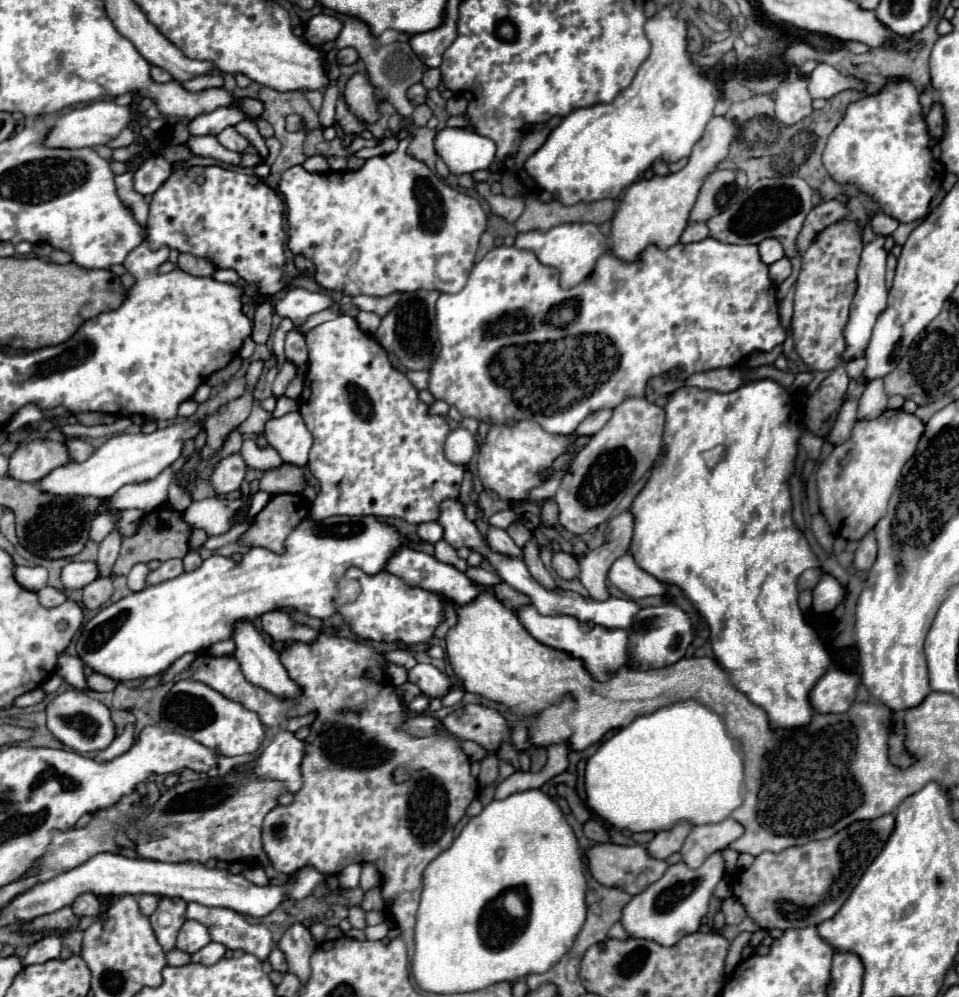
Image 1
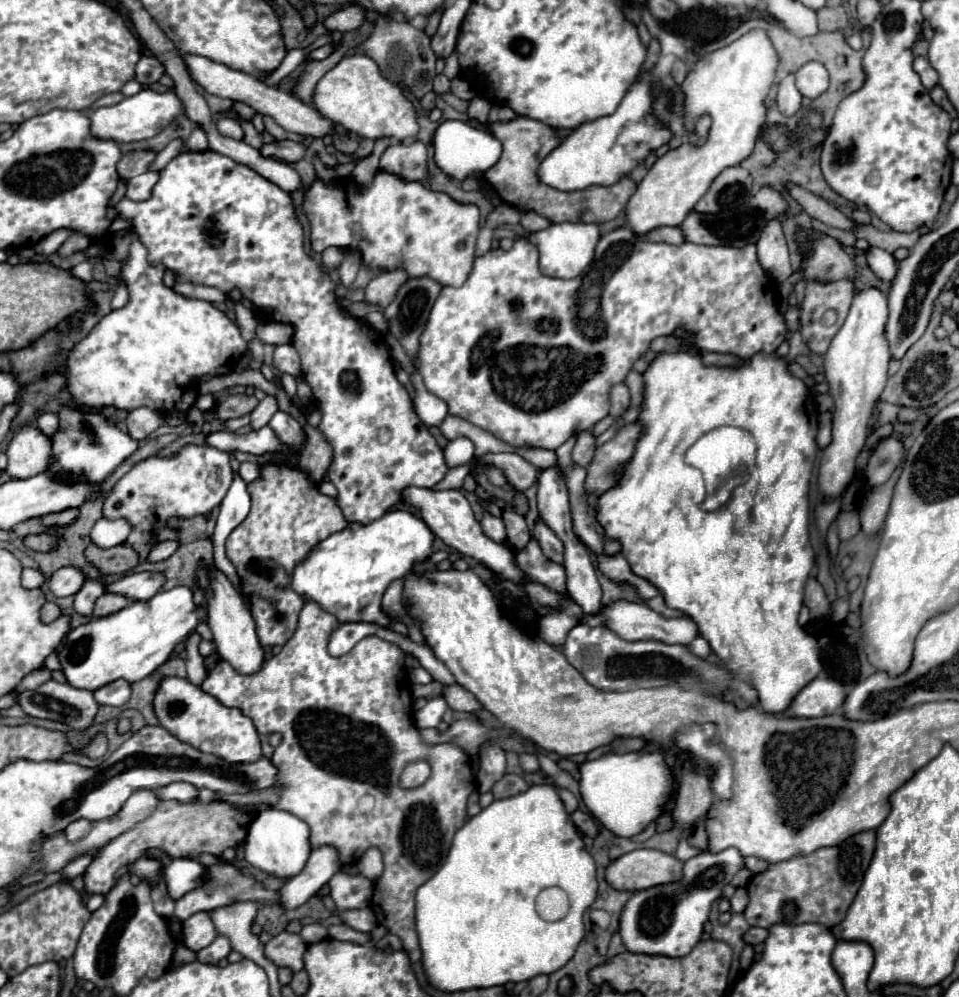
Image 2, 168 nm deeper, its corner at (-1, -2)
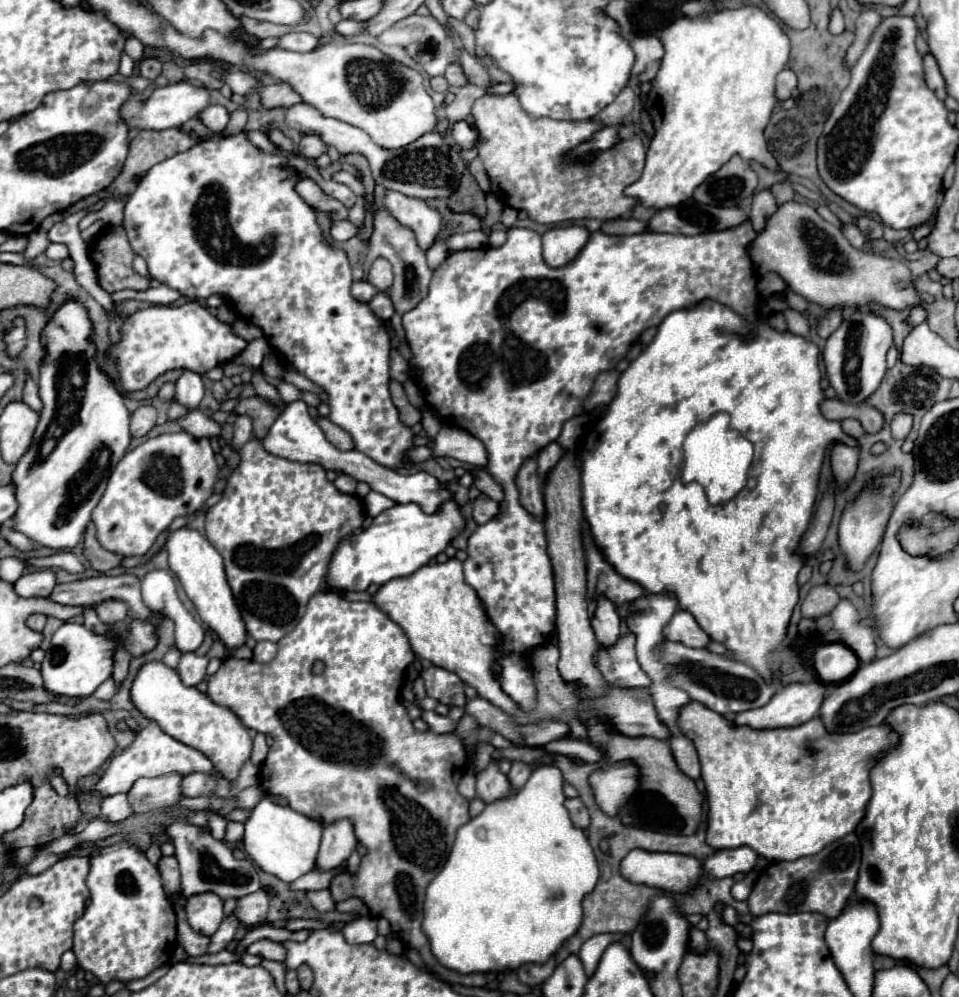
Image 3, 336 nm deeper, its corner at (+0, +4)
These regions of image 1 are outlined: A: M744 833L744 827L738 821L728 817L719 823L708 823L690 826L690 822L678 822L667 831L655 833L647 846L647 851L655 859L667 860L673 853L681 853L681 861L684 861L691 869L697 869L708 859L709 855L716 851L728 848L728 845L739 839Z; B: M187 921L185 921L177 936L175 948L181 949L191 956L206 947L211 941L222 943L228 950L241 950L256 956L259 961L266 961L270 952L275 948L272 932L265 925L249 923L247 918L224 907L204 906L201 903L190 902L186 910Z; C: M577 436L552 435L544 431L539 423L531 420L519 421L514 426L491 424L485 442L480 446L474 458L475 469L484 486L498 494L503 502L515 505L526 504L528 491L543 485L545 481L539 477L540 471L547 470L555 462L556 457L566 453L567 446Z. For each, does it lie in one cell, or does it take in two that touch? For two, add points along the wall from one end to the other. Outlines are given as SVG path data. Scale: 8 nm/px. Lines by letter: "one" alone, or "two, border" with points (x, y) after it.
A: two, border (692, 826), (679, 848), (679, 852)
B: two, border (187, 919), (198, 920), (207, 929), (211, 940)
C: one

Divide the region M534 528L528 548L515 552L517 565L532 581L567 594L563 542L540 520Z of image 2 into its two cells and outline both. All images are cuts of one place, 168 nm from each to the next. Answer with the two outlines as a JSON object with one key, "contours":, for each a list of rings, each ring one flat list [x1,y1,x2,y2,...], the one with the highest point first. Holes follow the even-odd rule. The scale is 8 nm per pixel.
{"contours":[[[538,520,534,528,532,536,537,540,538,545,541,546,543,555,545,555,549,561,553,561,554,564,563,564,564,545,561,539,540,520]],[[532,538,522,552,515,552,515,559,521,571,532,581,541,582,549,589,566,593,566,574,563,564,554,564,543,555,541,546]]]}

